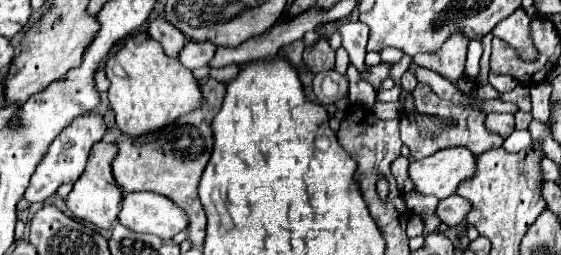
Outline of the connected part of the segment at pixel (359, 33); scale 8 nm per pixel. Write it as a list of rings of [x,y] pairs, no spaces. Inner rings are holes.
[[[336,21],[336,31],[342,33],[342,47],[350,53],[350,63],[360,73],[366,71],[365,55],[370,29],[360,21]]]

